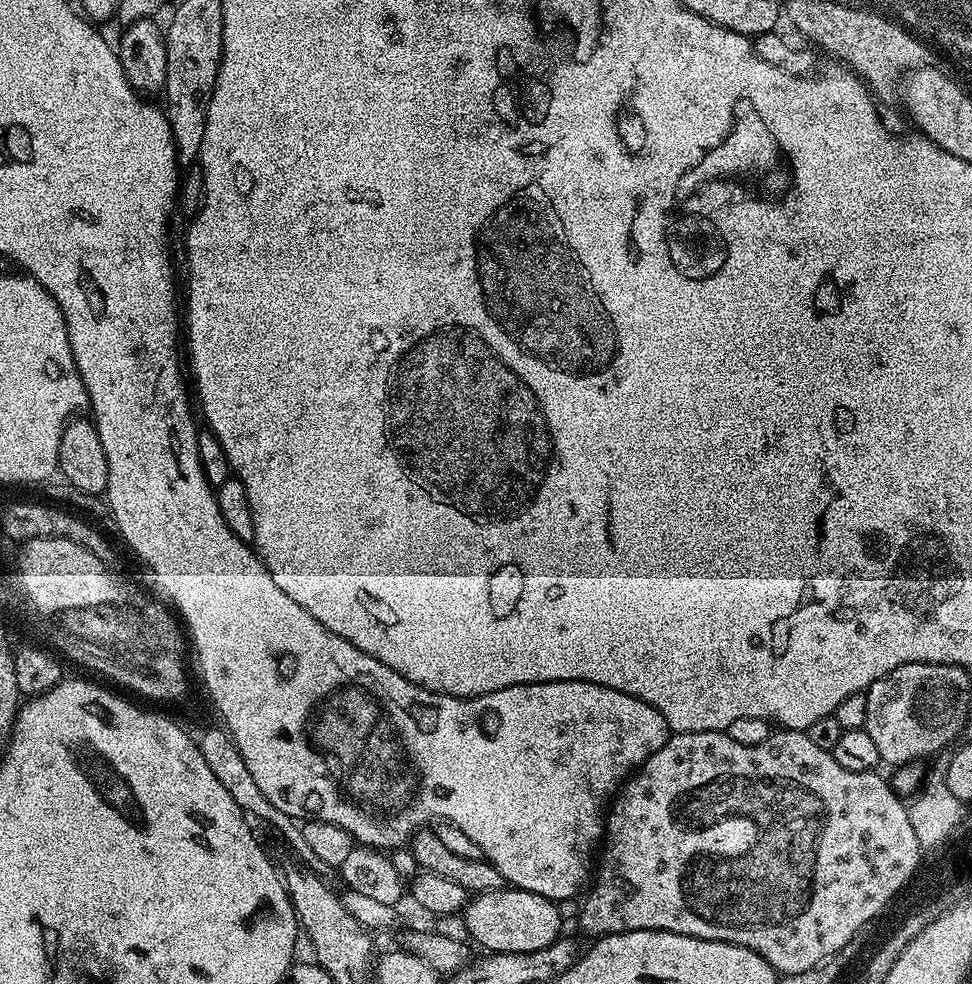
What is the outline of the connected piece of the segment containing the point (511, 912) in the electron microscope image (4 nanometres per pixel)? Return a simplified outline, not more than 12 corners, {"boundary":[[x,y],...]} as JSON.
{"boundary":[[505,886],[469,899],[468,935],[494,952],[549,948],[556,904]]}

